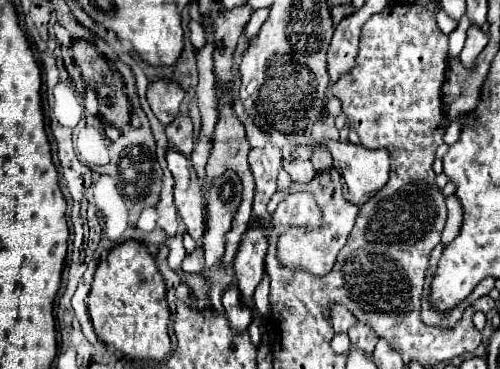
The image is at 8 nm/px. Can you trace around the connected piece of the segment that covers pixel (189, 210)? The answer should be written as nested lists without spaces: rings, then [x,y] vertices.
[[[168,149],[166,153],[168,169],[174,175],[174,201],[178,207],[178,215],[182,217],[188,235],[200,243],[204,235],[204,193],[202,183],[194,171],[192,161],[176,149]]]

